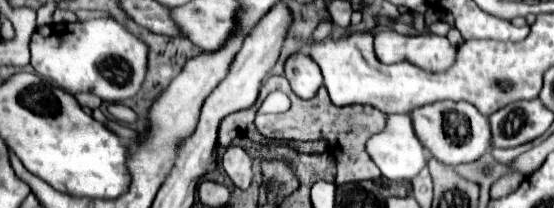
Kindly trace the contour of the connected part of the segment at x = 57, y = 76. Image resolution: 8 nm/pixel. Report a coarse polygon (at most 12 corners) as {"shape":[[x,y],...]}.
{"shape":[[112,16],[30,40],[38,76],[106,102],[136,96],[148,44]]}

